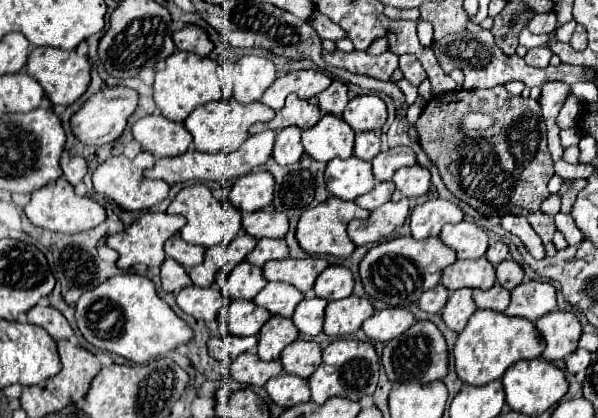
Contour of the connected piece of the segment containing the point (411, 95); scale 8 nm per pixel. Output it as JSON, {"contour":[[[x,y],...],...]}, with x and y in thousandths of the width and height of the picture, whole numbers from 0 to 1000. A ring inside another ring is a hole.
{"contour":[[[679,189],[666,194],[666,208],[672,213],[672,222],[676,222],[676,232],[679,232],[679,246],[682,246],[682,251],[689,251],[689,246],[699,237],[699,208],[692,208],[692,203],[689,203],[689,199],[682,199]]]}

